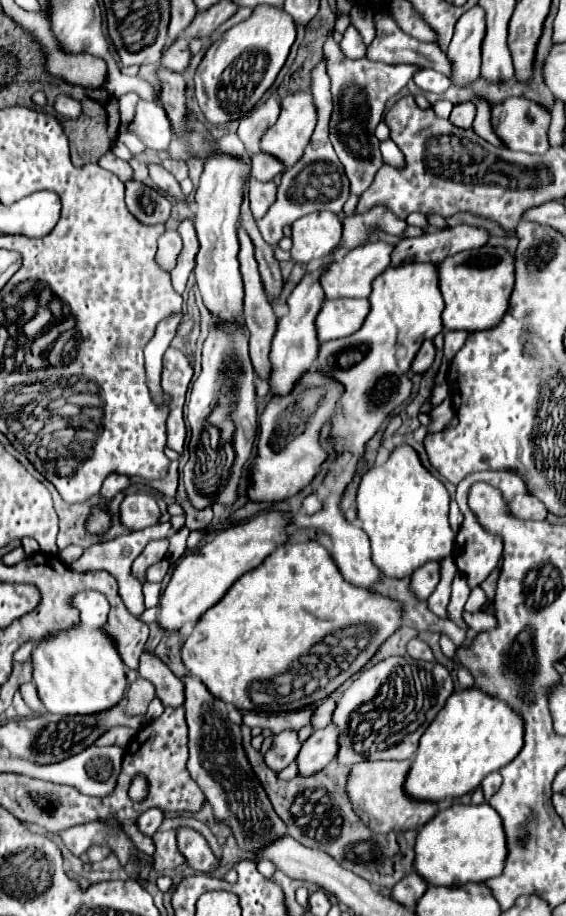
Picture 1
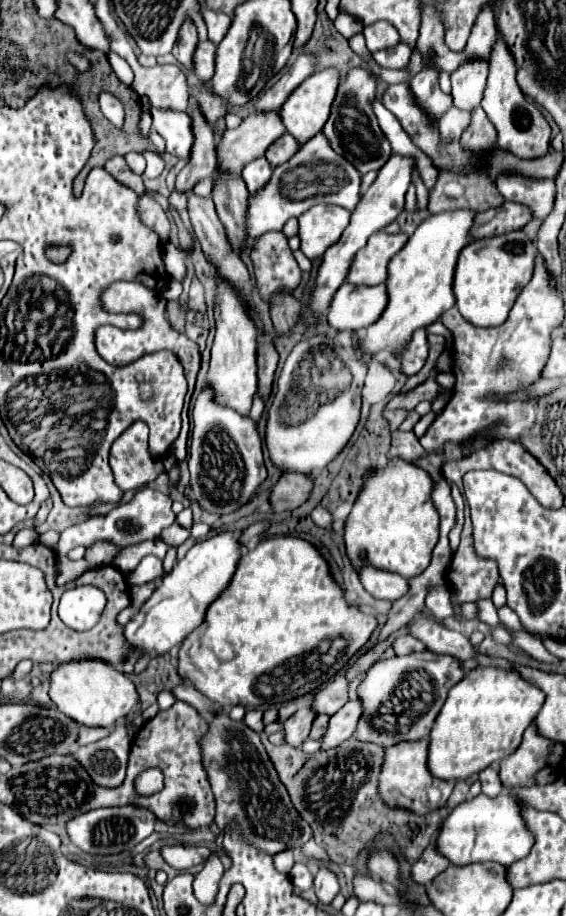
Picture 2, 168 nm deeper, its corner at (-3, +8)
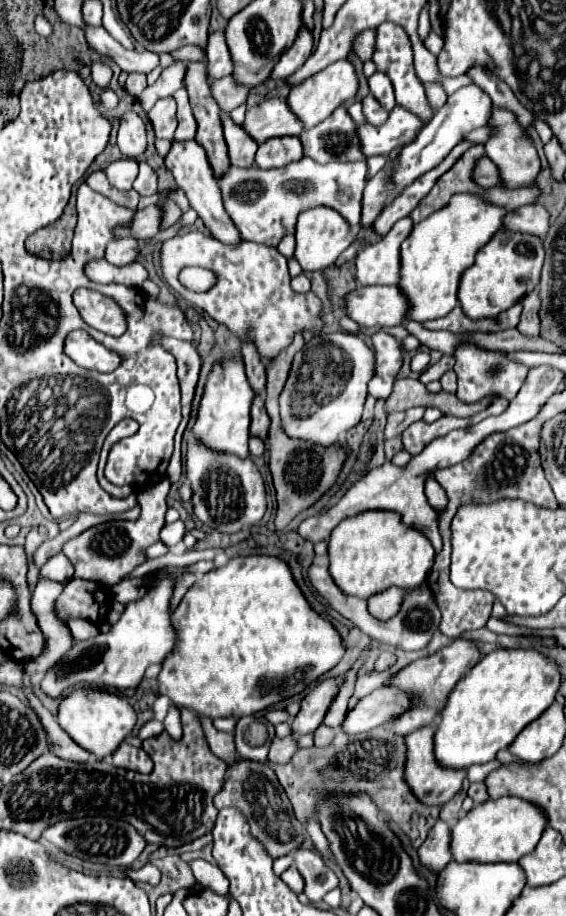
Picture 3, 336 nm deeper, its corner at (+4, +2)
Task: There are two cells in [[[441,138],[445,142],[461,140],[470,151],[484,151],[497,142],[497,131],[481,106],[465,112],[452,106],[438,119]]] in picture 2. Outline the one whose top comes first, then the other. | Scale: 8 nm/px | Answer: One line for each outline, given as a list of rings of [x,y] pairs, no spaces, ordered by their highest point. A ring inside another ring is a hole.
[[[452,106],[445,111],[445,115],[438,119],[438,128],[441,138],[445,142],[451,140],[461,140],[463,131],[470,122],[470,112],[460,110],[458,107]]]
[[[481,106],[470,112],[470,122],[461,135],[461,142],[470,151],[484,151],[497,142],[497,131]]]

